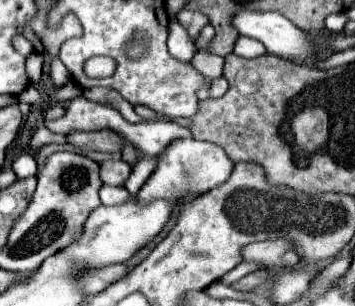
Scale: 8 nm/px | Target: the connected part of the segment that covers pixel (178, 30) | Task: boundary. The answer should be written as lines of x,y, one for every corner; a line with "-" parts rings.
171,19
167,47
169,47
169,53
179,61
191,61
195,55
195,49
197,49
195,43
191,41
189,33
185,31
185,27
177,19

